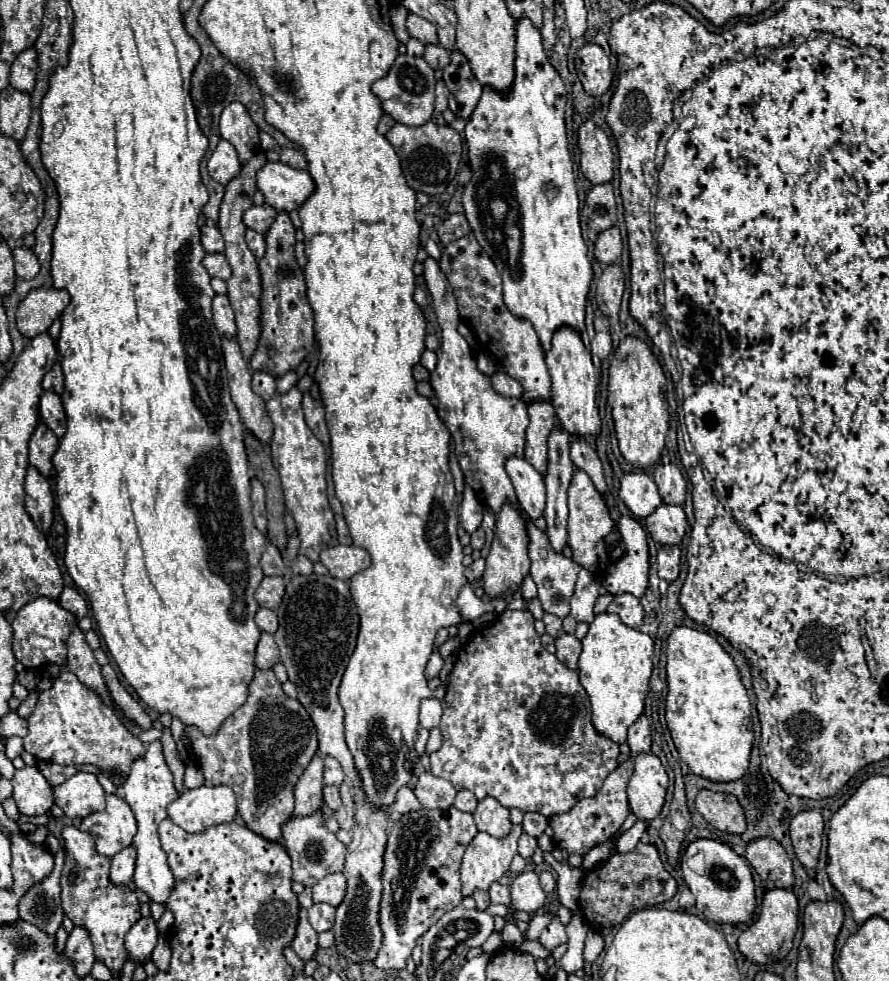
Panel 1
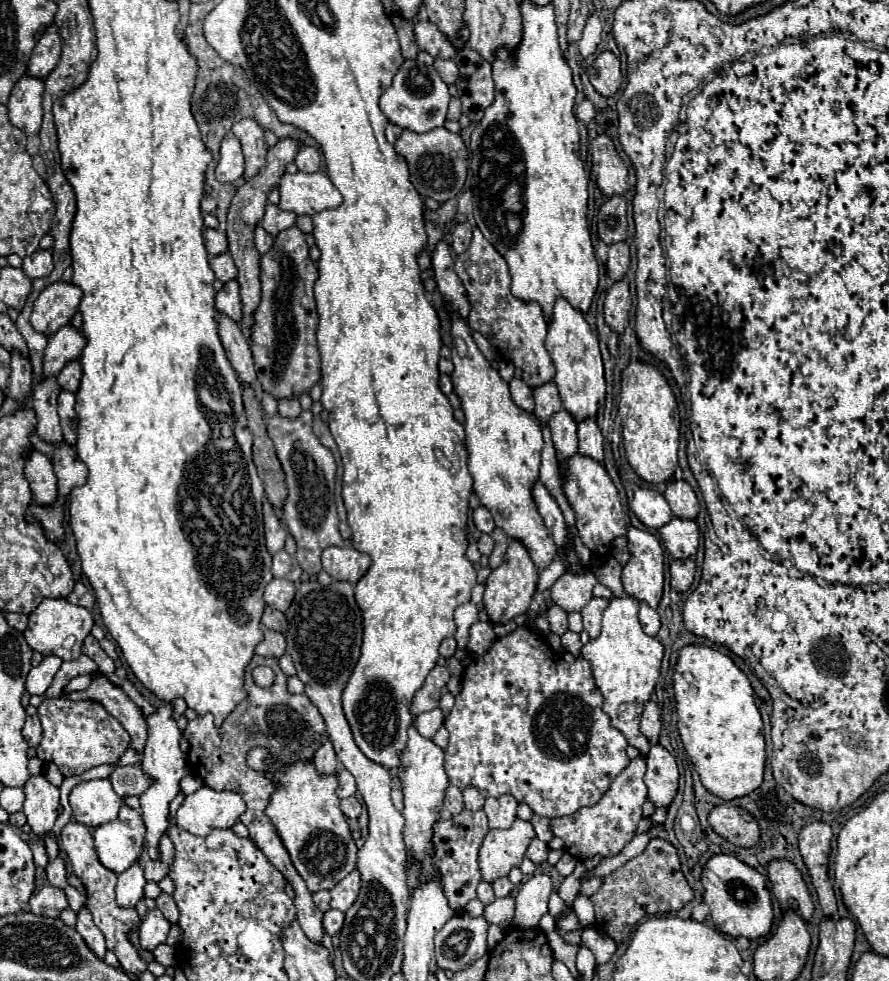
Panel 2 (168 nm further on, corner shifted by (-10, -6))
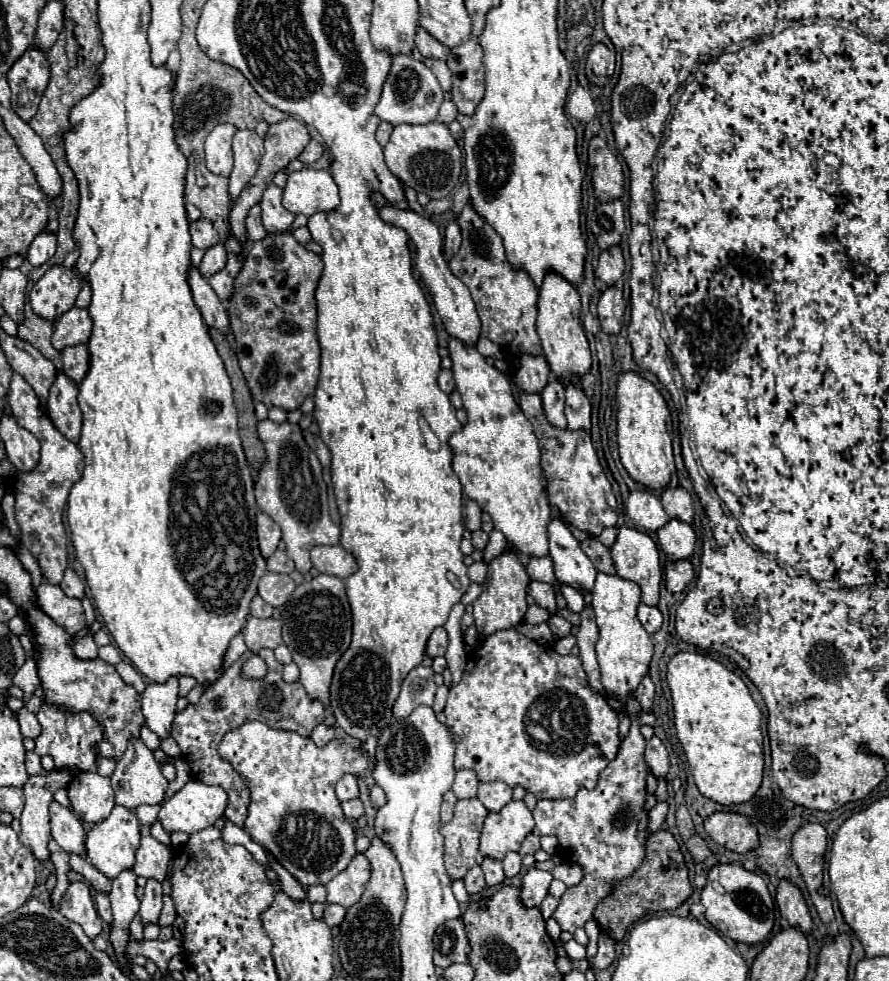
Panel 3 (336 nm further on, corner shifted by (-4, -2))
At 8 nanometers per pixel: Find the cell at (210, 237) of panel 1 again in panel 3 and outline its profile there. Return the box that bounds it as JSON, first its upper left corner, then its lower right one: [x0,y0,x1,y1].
[190,219,220,251]

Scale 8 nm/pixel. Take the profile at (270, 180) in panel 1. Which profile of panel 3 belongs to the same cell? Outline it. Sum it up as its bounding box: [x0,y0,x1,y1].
[282,167,340,217]

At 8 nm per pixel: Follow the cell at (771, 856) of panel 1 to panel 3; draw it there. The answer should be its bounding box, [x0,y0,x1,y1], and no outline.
[776,881,812,933]

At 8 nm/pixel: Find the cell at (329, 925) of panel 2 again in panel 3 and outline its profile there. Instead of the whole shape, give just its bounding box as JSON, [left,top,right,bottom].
[324,905,346,927]

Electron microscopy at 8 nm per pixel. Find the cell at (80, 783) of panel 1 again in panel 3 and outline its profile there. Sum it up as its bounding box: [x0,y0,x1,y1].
[68,771,114,821]

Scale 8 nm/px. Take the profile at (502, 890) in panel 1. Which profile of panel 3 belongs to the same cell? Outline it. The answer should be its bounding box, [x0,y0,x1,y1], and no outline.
[482,857,504,887]

